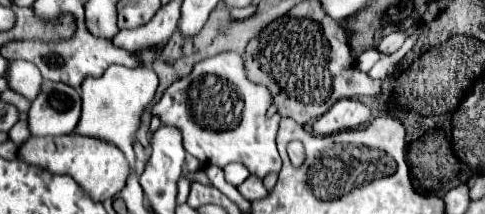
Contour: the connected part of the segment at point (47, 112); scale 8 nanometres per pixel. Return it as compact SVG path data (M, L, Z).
M44 81L28 109L30 135L68 135L80 119L80 93L64 83Z

